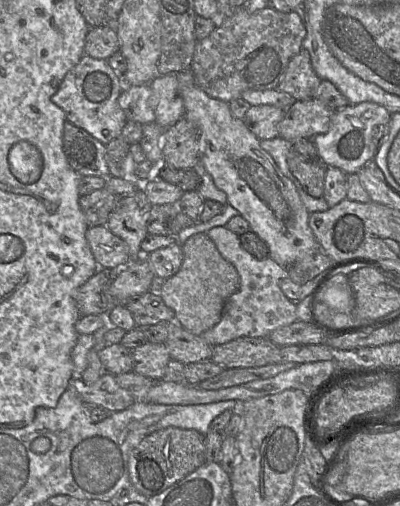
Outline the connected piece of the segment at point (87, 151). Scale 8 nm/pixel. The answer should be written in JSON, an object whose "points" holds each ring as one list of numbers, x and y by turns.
{"points":[[68,120,63,128,63,149,70,166,82,177,110,175,106,145]]}

